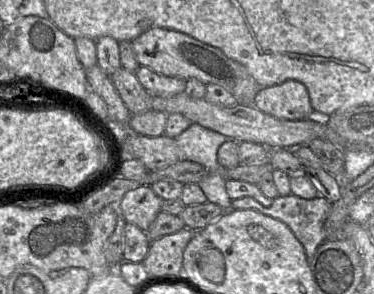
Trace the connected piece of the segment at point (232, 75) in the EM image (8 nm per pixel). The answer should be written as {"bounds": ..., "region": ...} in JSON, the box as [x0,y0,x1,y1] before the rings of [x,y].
{"bounds":[131,28,262,105],"region":[[[152,28],[131,42],[140,66],[169,77],[185,81],[197,79],[205,85],[216,84],[229,91],[238,104],[253,105],[257,93],[262,89],[247,69],[228,58],[220,49],[205,44],[183,32],[166,28]]]}

